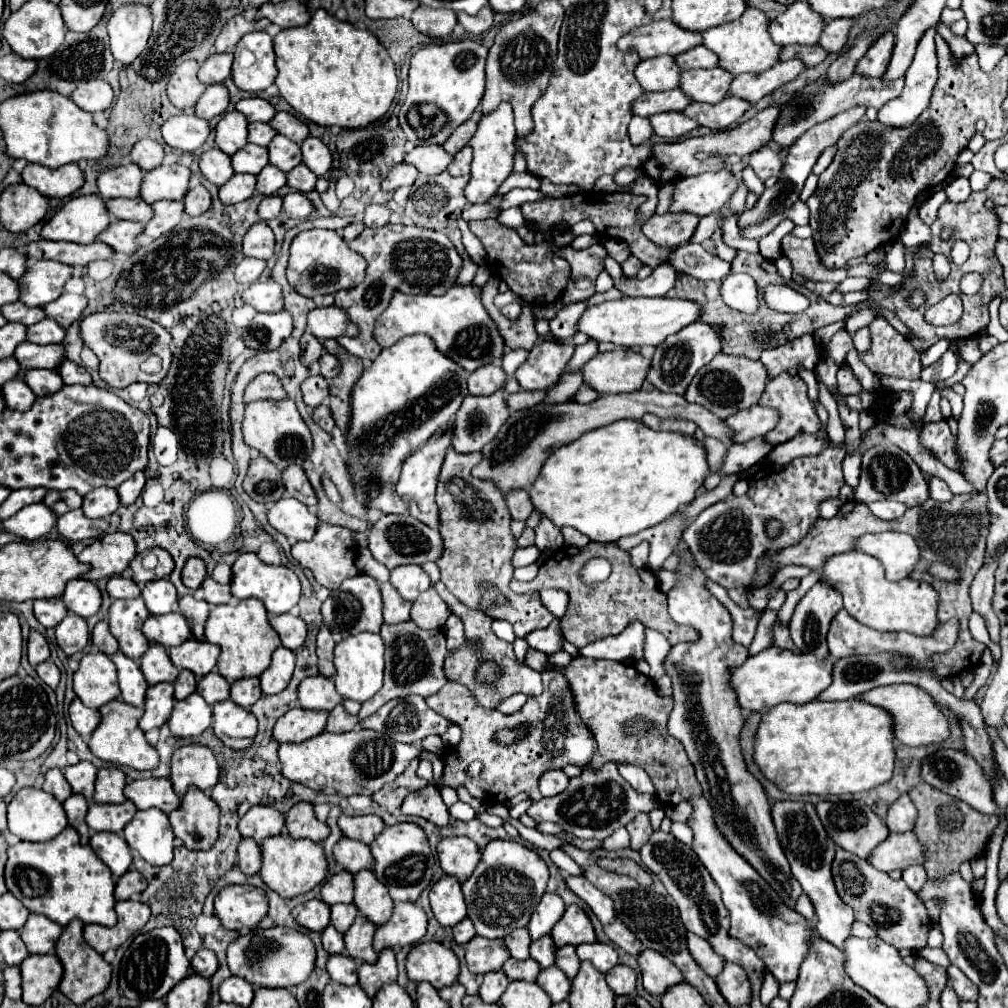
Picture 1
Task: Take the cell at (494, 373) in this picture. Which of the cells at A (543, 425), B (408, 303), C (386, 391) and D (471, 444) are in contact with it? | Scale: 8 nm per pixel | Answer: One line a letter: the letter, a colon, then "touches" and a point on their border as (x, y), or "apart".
A: apart
B: touches (492, 363)
C: touches (467, 384)
D: touches (485, 394)

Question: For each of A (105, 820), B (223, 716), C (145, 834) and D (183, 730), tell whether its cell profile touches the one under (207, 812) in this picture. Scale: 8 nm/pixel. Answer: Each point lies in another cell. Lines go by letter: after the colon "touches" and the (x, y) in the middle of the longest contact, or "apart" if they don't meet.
A: apart
B: apart
C: touches (171, 826)
D: apart

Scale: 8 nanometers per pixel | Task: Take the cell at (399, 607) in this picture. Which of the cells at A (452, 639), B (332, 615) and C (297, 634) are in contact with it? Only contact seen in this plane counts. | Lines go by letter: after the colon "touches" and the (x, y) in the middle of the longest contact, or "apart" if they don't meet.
A: apart
B: touches (381, 603)
C: apart

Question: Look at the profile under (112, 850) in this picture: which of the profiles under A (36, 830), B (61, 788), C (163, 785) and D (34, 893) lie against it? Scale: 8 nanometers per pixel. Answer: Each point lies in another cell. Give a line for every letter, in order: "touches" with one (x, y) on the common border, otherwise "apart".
A: apart
B: apart
C: apart
D: touches (102, 862)

